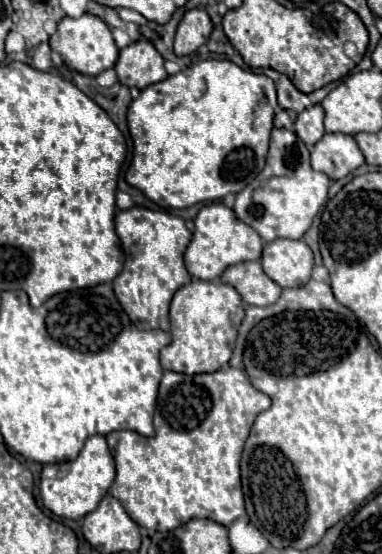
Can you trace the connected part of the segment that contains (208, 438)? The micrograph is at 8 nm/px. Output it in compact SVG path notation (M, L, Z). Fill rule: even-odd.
M224 367L214 373L184 375L164 371L154 415L154 437L142 437L132 431L112 431L108 447L116 461L116 479L110 495L116 497L126 513L146 529L172 531L190 519L212 519L228 527L238 517L246 515L244 495L240 485L240 455L248 439L250 427L258 413L270 407L270 397L260 393L240 369Z

